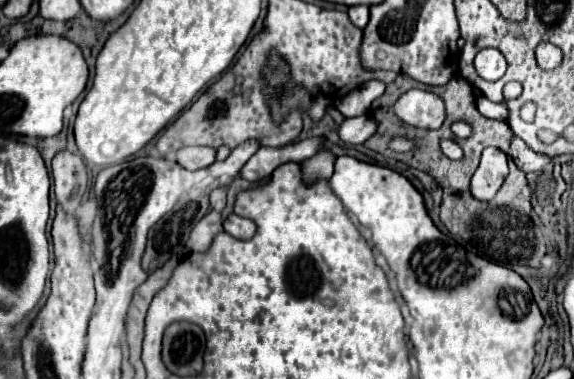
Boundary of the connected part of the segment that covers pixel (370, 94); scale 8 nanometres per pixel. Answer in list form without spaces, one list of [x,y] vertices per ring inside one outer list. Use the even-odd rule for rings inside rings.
[[[368,81],[362,87],[350,91],[346,97],[342,97],[336,107],[338,107],[338,111],[342,111],[344,117],[364,115],[370,109],[372,101],[384,93],[384,89],[386,89],[386,83],[382,83],[382,81]]]

